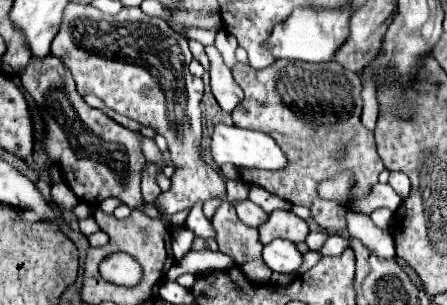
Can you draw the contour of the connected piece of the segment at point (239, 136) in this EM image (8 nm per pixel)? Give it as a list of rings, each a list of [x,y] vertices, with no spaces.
[[[224,123],[214,127],[210,155],[218,167],[232,163],[236,167],[278,171],[286,163],[286,155],[266,133],[240,129],[234,125],[228,127]]]

